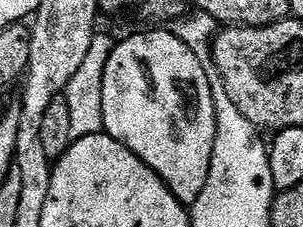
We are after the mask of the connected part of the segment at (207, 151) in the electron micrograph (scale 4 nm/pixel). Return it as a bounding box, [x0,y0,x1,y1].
[102,29,216,205]

